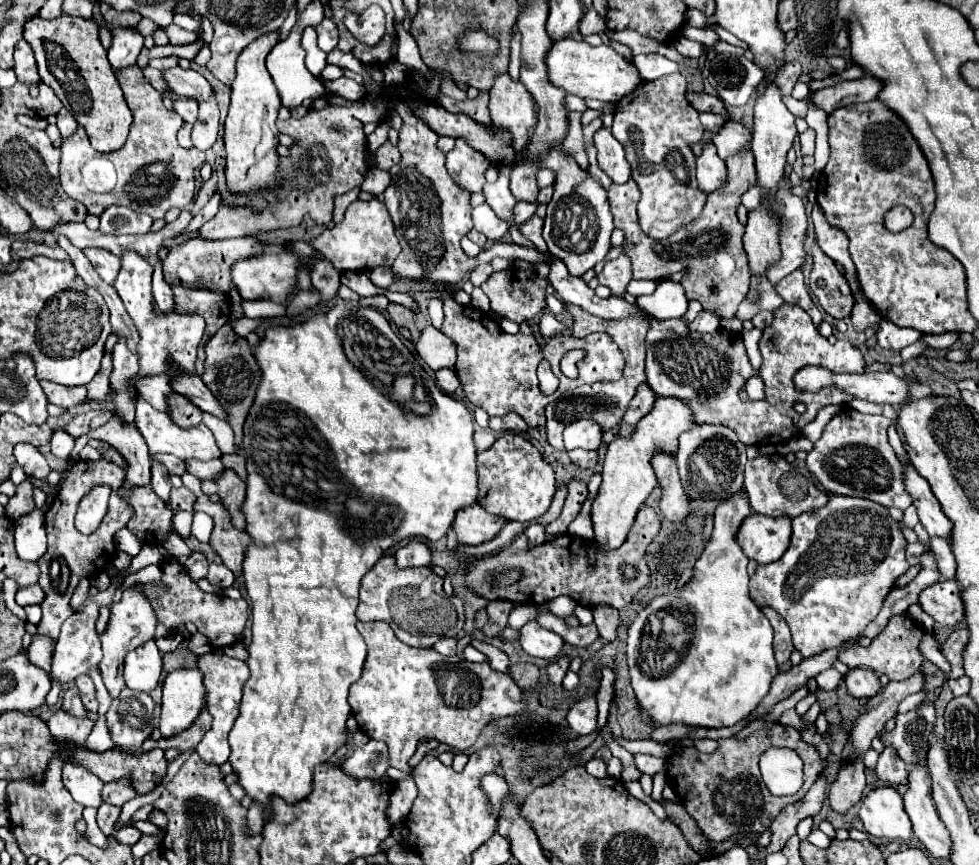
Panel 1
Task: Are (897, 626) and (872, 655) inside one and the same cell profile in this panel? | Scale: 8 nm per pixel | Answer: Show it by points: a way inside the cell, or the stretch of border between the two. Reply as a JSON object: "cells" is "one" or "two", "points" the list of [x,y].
{"cells":"one","points":[[883,640]]}

